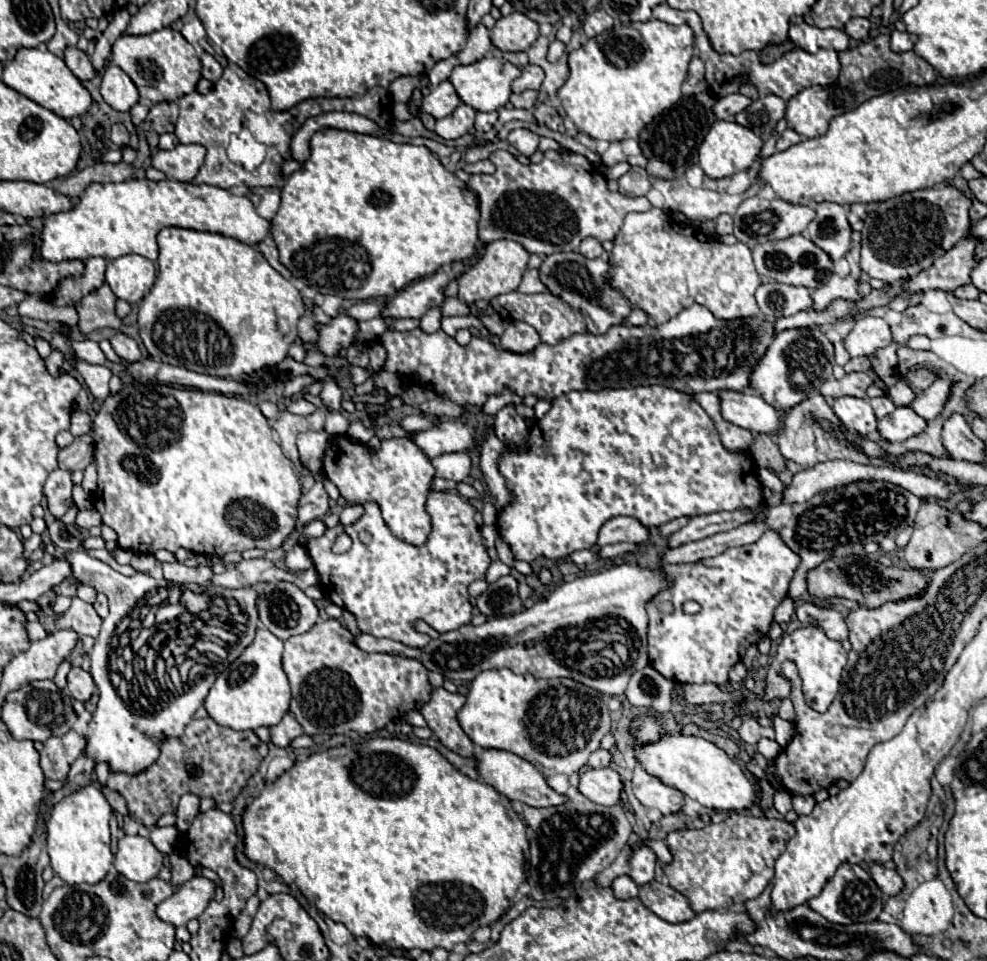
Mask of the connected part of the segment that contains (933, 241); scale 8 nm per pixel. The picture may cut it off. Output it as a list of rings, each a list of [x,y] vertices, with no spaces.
[[[947,183],[879,203],[877,209],[867,215],[861,231],[861,269],[869,277],[893,283],[931,267],[931,263],[941,257],[941,253],[969,235],[969,207],[971,199]]]

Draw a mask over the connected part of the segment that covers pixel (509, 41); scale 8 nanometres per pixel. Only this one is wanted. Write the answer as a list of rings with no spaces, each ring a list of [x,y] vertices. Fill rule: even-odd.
[[[513,11],[501,17],[491,31],[491,41],[501,51],[527,51],[539,37],[539,25],[527,15]]]

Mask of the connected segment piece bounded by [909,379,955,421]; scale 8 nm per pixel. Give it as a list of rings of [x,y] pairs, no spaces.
[[[937,379],[931,387],[917,393],[917,397],[913,399],[913,403],[909,407],[915,409],[915,413],[921,415],[923,419],[931,421],[931,419],[941,415],[945,403],[951,397],[951,387],[953,385],[955,385],[955,381],[951,381],[951,379]]]

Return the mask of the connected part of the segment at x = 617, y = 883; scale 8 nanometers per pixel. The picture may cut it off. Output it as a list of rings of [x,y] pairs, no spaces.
[[[619,875],[615,881],[613,881],[613,893],[619,897],[619,899],[627,899],[627,897],[637,897],[639,893],[639,887],[633,883],[631,877],[627,875]]]

